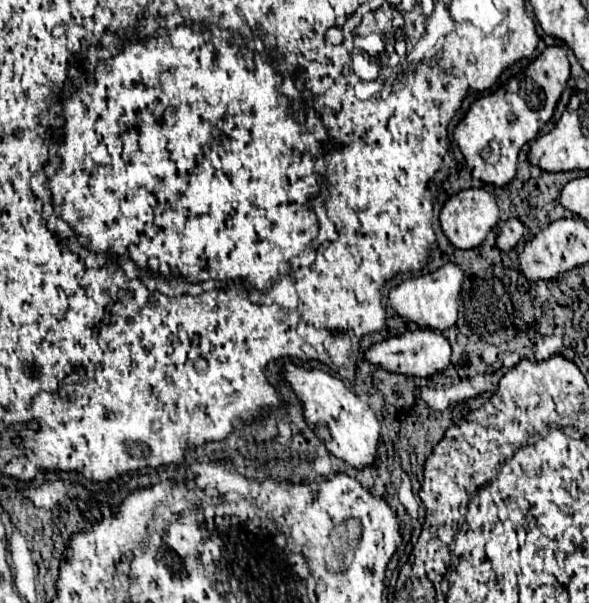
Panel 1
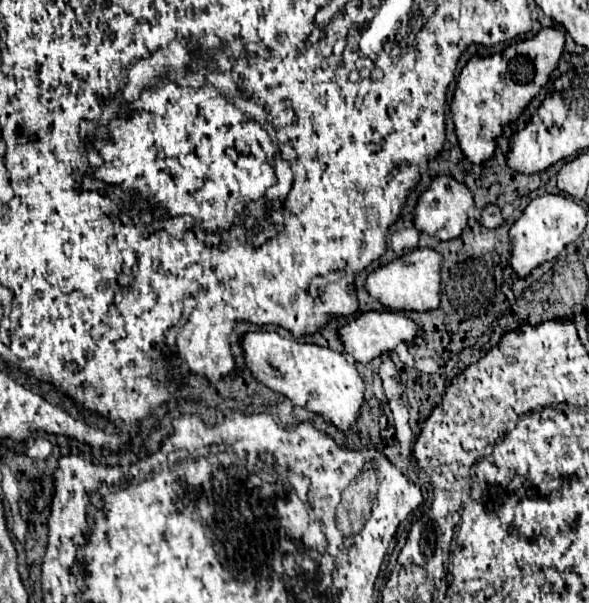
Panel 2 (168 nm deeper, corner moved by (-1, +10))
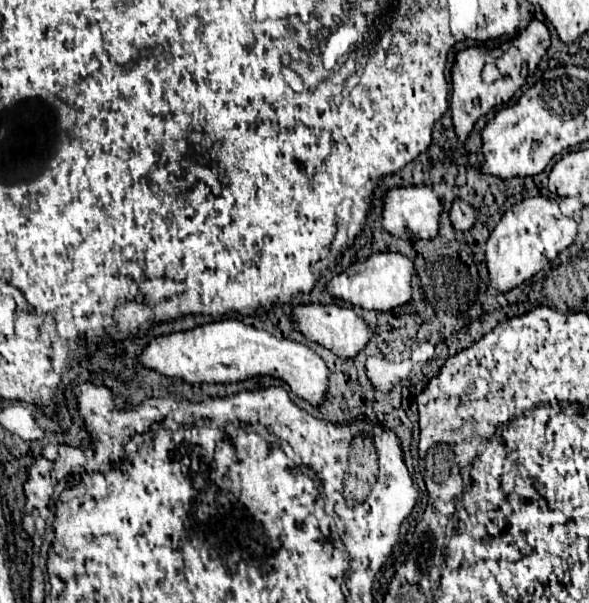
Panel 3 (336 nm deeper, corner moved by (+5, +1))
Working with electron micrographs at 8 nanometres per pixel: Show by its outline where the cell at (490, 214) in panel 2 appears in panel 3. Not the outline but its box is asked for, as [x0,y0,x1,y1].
[451,199,477,231]

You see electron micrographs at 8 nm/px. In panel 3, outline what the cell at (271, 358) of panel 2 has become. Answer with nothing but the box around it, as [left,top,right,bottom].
[139,319,331,407]

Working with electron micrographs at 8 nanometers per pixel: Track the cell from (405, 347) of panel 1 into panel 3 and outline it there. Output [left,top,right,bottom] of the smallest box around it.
[293,305,373,359]

